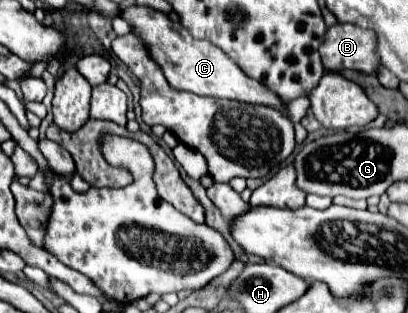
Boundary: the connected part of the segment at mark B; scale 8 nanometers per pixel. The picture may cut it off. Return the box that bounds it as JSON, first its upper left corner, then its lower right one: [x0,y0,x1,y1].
[321,24,379,76]

